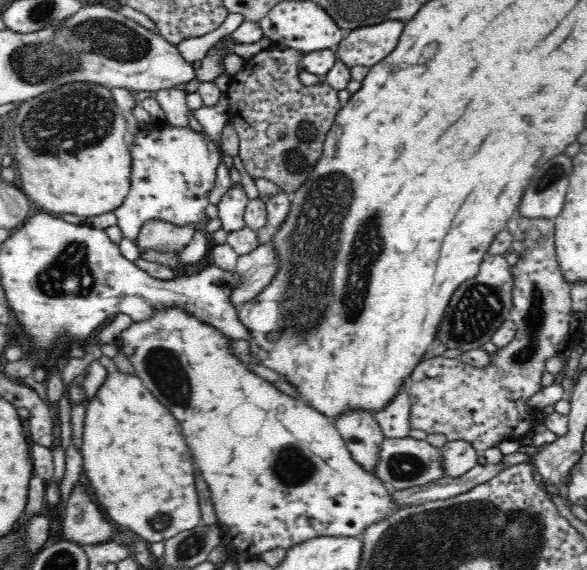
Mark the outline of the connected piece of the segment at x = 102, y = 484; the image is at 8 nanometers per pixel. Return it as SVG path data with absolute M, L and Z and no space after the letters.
M104 355L100 361L106 367L108 378L86 404L82 434L83 468L86 468L92 486L96 488L98 502L112 520L148 542L162 542L180 532L192 530L194 522L200 520L200 496L196 490L194 460L184 440L182 426L172 412L152 396L137 375L122 372L113 359Z

